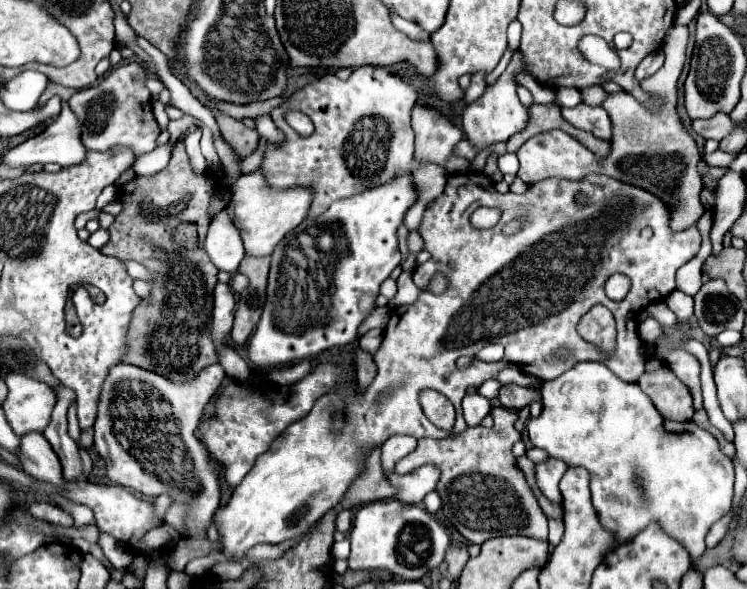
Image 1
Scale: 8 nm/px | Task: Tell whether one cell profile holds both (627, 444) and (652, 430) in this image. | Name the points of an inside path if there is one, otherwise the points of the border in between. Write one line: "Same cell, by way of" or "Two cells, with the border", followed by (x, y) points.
Same cell, by way of (641, 441)

